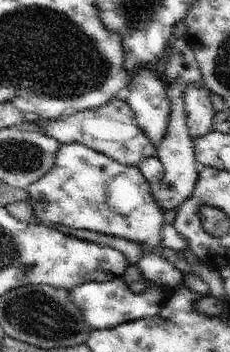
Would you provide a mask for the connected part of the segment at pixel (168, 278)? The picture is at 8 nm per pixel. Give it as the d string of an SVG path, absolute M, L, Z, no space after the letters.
M71 142L61 145L53 167L41 179L38 179L33 185L29 185L26 190L29 193L27 203L34 209L33 215L37 221L62 225L77 231L98 231L100 234L139 243L139 245L143 245L143 255L137 266L146 281L170 291L182 285L183 274L181 271L171 265L167 259L163 259L163 255L159 251L162 247L161 229L163 229L165 216L157 207L157 203L151 195L150 183L145 179L138 166L123 166L104 153L93 151L80 143Z

